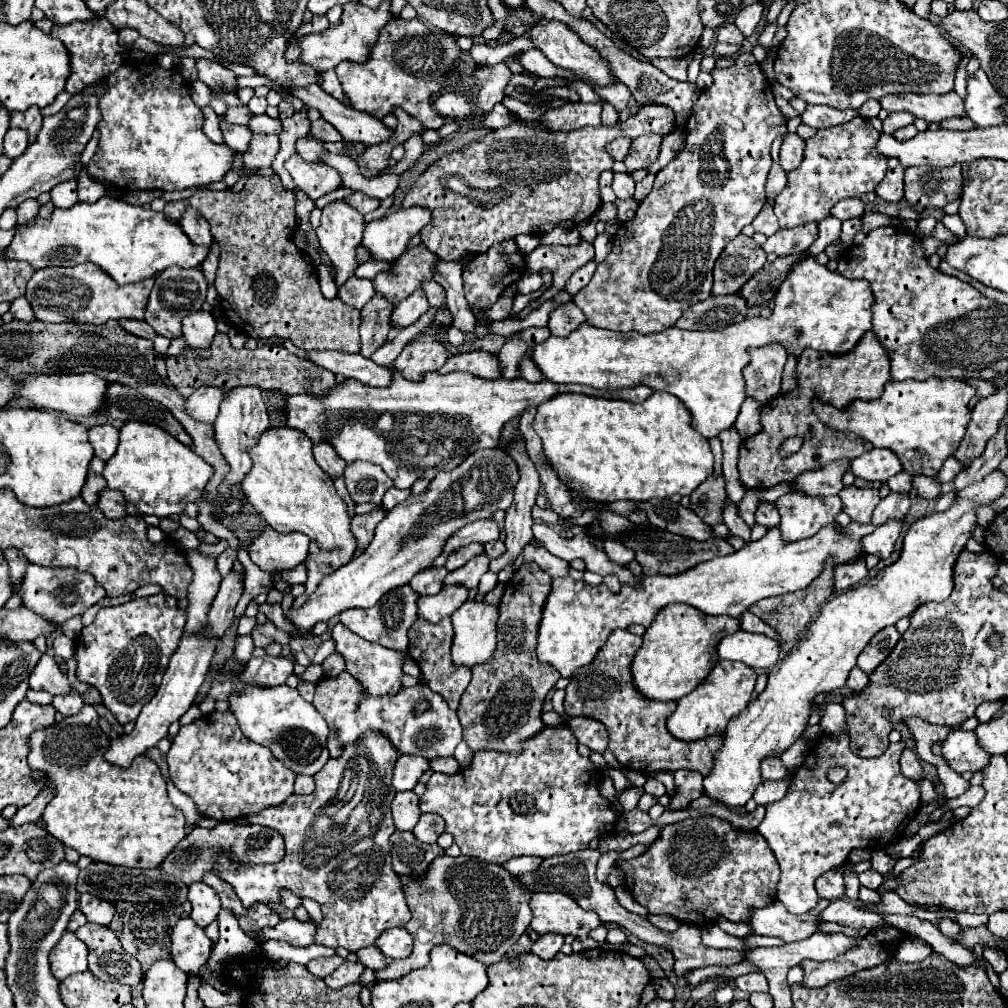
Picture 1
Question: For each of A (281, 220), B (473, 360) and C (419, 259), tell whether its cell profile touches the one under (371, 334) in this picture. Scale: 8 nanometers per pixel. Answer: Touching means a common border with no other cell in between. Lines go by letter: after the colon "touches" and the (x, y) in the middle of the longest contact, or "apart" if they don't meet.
A: touches (359, 332)
B: apart
C: touches (384, 299)

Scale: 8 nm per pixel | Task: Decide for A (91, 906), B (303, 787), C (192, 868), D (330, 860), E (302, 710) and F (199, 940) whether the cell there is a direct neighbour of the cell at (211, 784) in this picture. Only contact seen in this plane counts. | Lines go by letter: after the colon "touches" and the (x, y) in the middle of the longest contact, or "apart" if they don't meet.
A: apart
B: touches (293, 783)
C: touches (227, 820)
D: touches (271, 805)
E: touches (260, 745)
F: apart

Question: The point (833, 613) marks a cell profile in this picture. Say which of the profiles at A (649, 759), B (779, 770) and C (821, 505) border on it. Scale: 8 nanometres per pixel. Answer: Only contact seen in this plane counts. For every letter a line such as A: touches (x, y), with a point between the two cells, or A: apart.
A: touches (715, 756)
B: touches (762, 759)
C: apart

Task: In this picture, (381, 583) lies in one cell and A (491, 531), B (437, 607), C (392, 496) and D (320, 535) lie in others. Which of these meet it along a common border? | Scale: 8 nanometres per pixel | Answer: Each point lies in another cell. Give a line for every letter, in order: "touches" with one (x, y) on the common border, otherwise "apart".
A: touches (454, 533)
B: apart
C: touches (397, 504)
D: touches (322, 579)

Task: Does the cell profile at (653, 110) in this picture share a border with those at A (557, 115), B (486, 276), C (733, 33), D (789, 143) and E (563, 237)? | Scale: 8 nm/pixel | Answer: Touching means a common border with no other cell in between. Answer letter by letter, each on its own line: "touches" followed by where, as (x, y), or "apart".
A: touches (574, 129)
B: touches (494, 245)
C: apart
D: apart
E: touches (557, 227)

